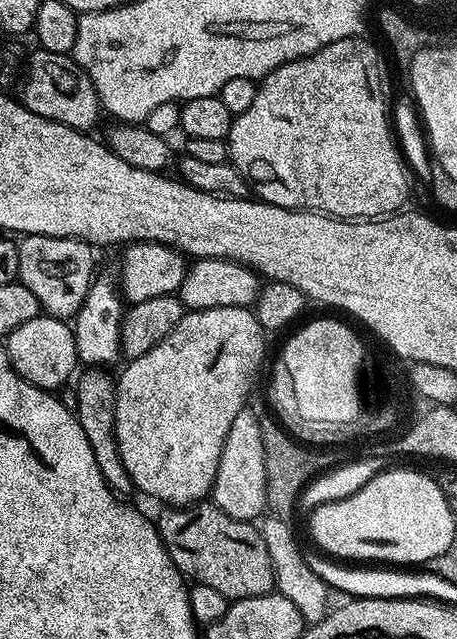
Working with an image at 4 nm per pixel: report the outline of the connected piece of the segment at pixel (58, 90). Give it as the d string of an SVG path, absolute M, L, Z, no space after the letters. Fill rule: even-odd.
M37 48L35 52L36 54L26 61L26 76L22 81L22 104L34 111L34 115L42 115L71 129L92 131L96 120L102 117L102 108L94 83L90 83L90 75L86 75L75 57L67 53L51 53L41 48Z

